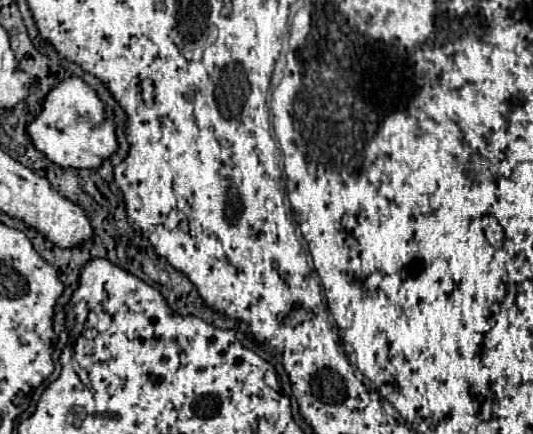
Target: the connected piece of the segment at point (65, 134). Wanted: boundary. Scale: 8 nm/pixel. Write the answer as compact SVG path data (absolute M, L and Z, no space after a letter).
M81 78L59 82L45 98L43 110L27 126L37 150L61 168L99 168L119 150L111 108Z

